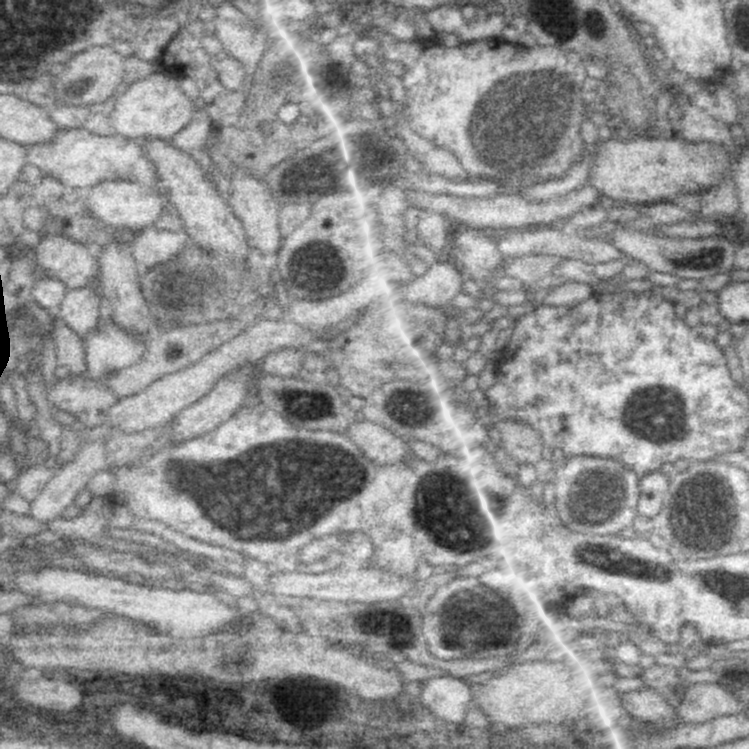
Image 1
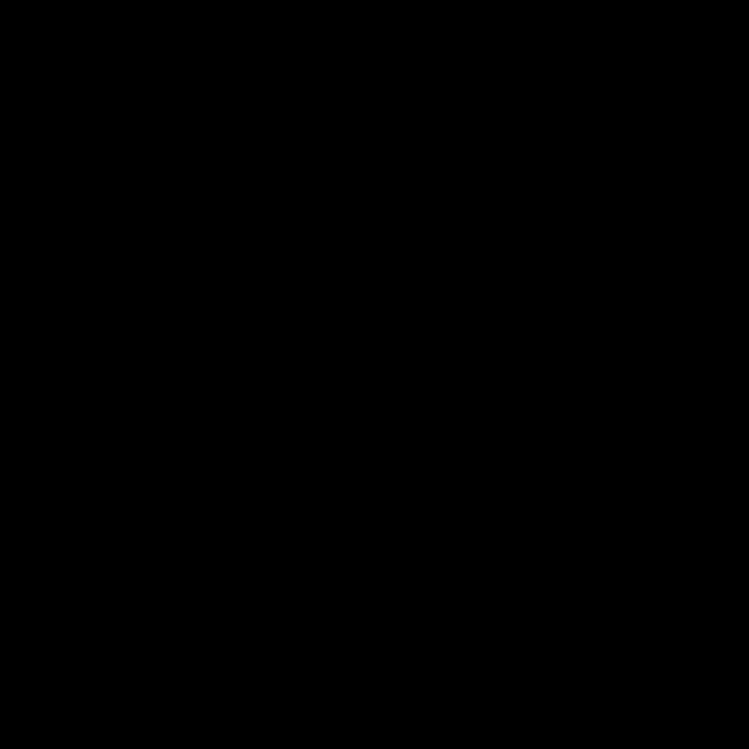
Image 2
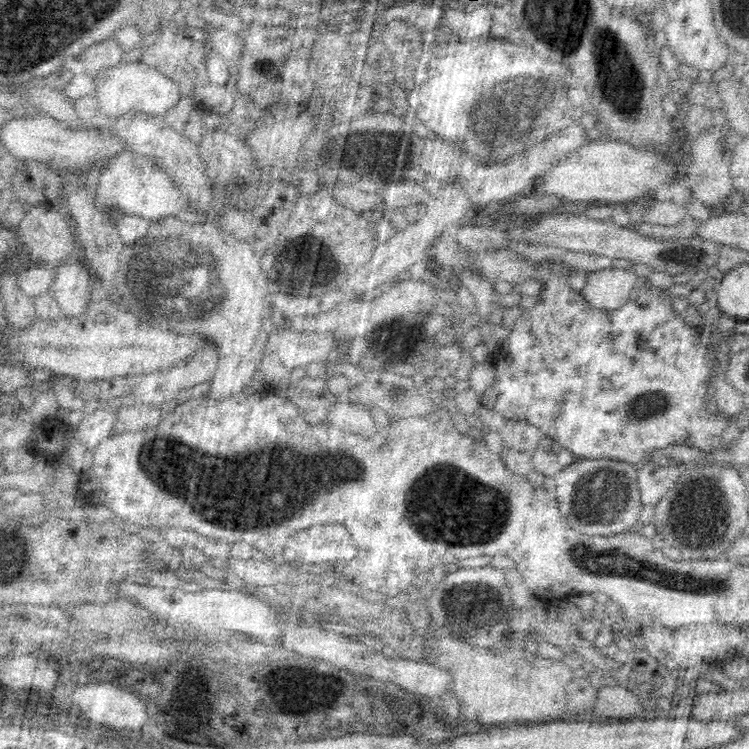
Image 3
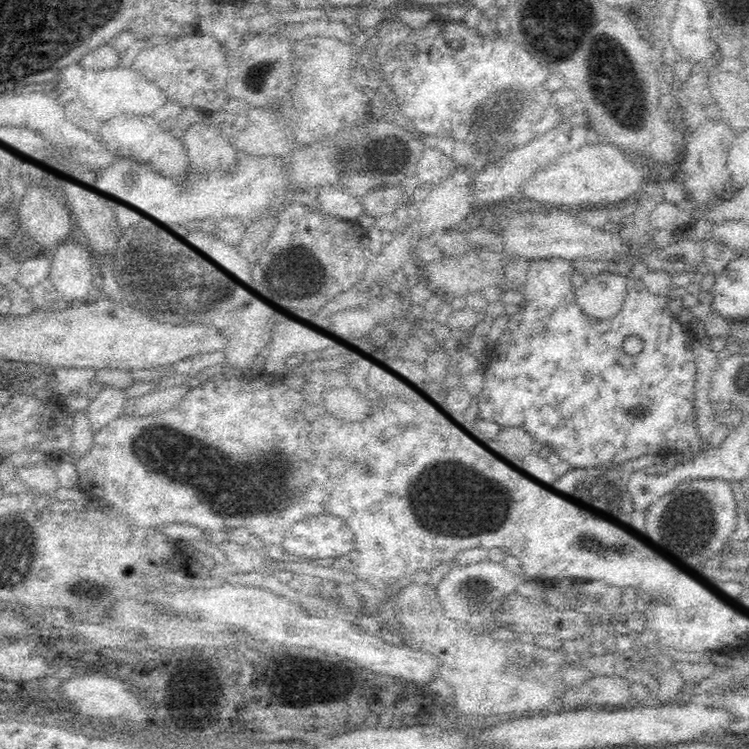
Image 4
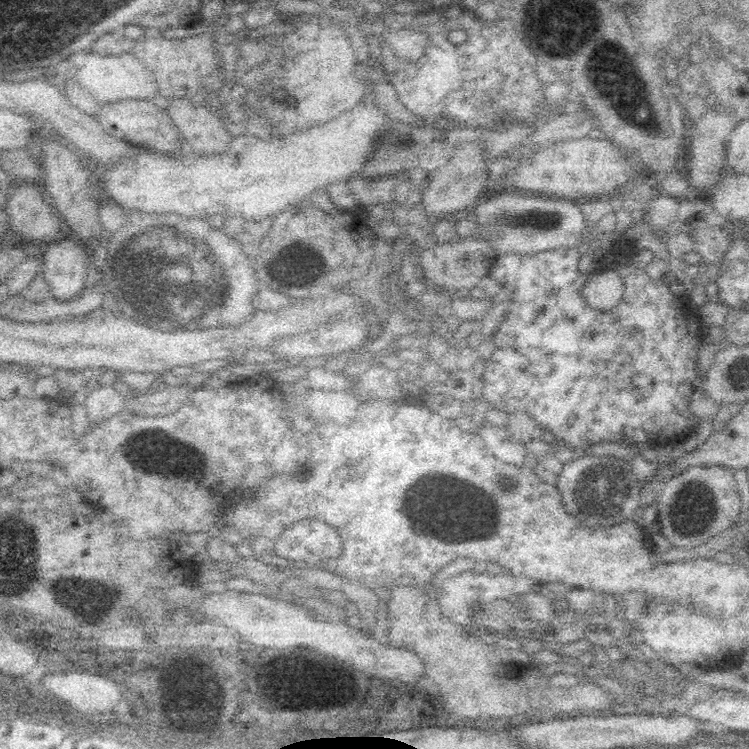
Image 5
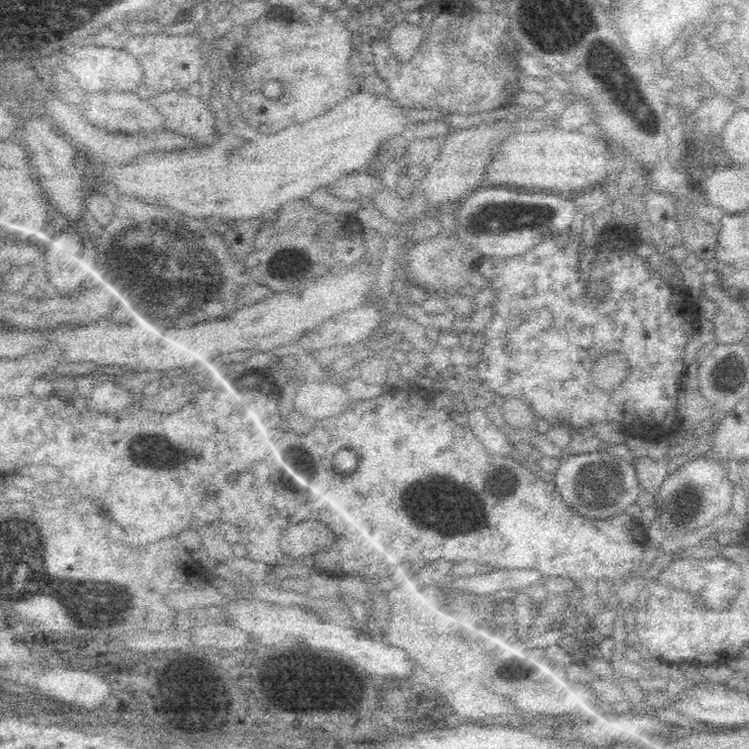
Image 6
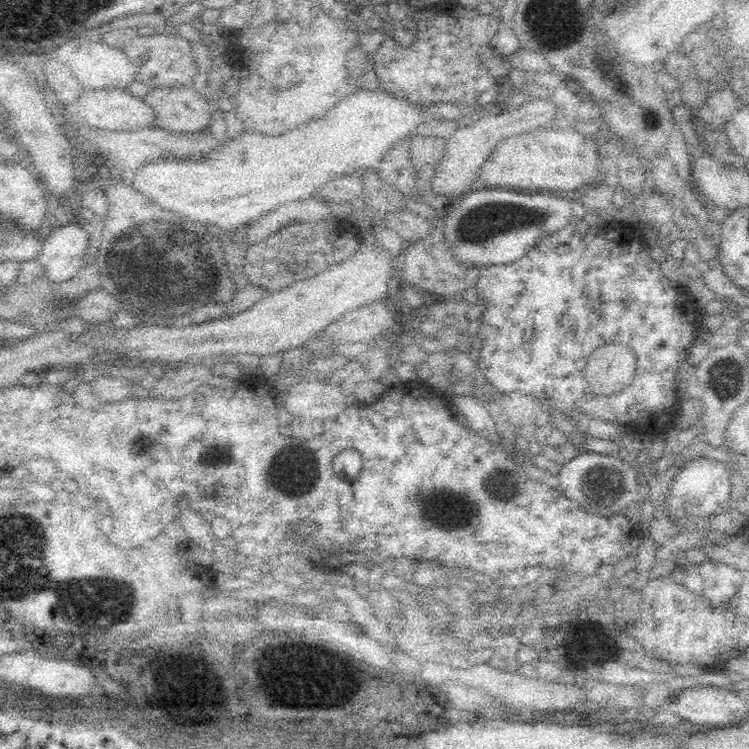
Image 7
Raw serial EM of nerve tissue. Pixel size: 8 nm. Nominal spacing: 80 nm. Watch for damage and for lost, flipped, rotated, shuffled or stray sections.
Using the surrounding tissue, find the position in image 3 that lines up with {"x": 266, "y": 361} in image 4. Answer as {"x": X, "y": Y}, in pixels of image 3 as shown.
{"x": 260, "y": 371}

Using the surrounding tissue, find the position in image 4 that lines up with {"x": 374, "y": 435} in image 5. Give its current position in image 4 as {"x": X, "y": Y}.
{"x": 379, "y": 426}

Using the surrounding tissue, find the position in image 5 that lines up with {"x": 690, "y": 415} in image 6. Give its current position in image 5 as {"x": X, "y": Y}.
{"x": 693, "y": 418}

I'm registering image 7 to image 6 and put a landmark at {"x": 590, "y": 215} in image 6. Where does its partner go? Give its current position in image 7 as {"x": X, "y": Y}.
{"x": 593, "y": 218}

